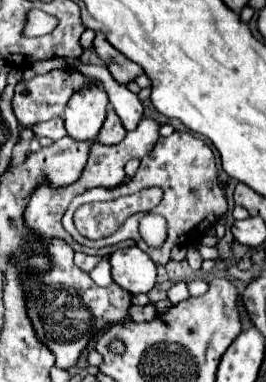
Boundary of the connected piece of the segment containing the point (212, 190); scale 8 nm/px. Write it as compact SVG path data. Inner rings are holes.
M174 131L170 137L160 137L158 143L154 145L152 153L146 155L140 163L140 169L138 173L126 181L124 185L118 185L114 189L90 189L82 195L78 195L70 207L66 209L64 213L64 229L82 245L86 247L104 247L104 245L116 245L124 239L134 239L136 245L140 245L142 251L146 251L150 255L150 259L154 263L162 263L166 265L170 261L170 249L176 247L176 245L188 245L196 239L200 239L206 229L210 229L222 215L226 213L226 197L224 197L224 191L220 187L220 183L216 181L216 163L214 163L214 153L212 149L200 139L200 137L194 137L190 133L180 133L180 131ZM148 187L160 187L164 191L164 197L160 201L158 207L154 207L150 213L158 213L166 219L168 223L168 233L170 237L166 239L166 243L160 247L160 249L152 249L148 247L140 233L138 233L138 221L142 215L132 215L114 235L110 237L104 237L104 239L88 239L88 237L82 237L78 233L78 229L74 227L74 211L84 205L84 203L92 203L92 201L112 201L112 199L118 199L118 197L124 197L124 195L132 195L140 189L148 189ZM188 235L188 241L182 241L184 237Z

